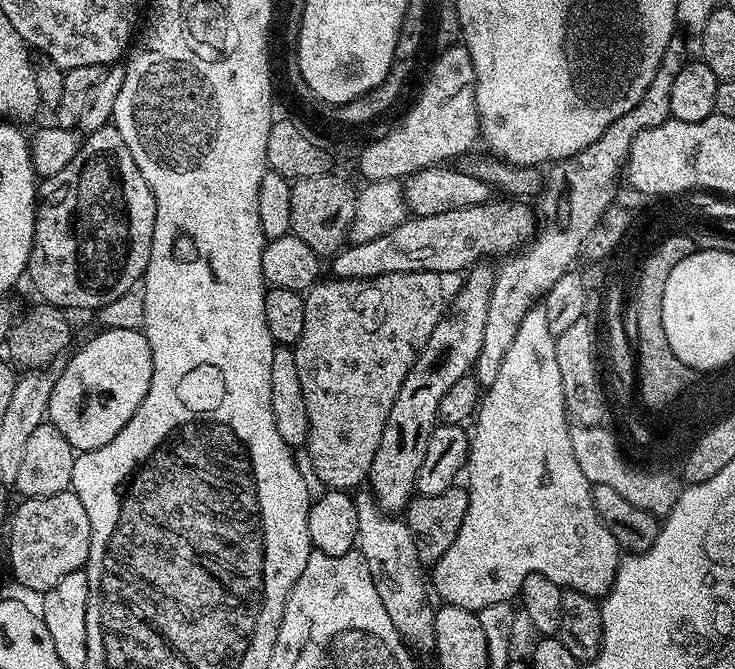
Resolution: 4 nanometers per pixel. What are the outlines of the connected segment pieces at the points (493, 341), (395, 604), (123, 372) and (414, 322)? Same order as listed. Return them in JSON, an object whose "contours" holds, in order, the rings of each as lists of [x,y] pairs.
{"contours":[[[[672,42],[664,51],[664,57],[660,63],[660,69],[656,71],[656,77],[646,86],[646,94],[634,106],[634,110],[626,110],[622,118],[614,118],[610,126],[603,132],[597,140],[590,142],[578,154],[568,156],[565,160],[555,161],[547,169],[544,190],[538,197],[540,212],[538,208],[539,228],[535,236],[528,241],[526,247],[519,254],[511,255],[504,265],[500,264],[496,273],[496,281],[492,297],[490,298],[489,313],[486,319],[486,330],[483,331],[482,350],[474,361],[474,375],[481,386],[489,386],[498,378],[498,370],[502,370],[502,361],[506,359],[506,353],[514,342],[514,334],[518,334],[518,326],[522,326],[522,318],[531,308],[537,307],[538,302],[547,297],[548,291],[562,278],[564,273],[573,267],[571,265],[583,253],[583,242],[590,239],[590,232],[594,227],[598,227],[606,216],[606,205],[611,198],[612,186],[619,181],[621,173],[628,163],[630,146],[634,146],[634,138],[642,134],[642,130],[650,130],[654,126],[666,123],[671,115],[670,110],[670,86],[674,86],[674,78],[678,70],[686,62],[684,48],[678,42]]],[[[357,491],[354,499],[358,510],[356,548],[361,558],[368,563],[372,581],[378,590],[378,598],[382,598],[382,606],[386,606],[386,614],[390,614],[390,622],[394,622],[401,640],[409,649],[417,653],[418,651],[431,653],[436,646],[434,642],[436,608],[428,601],[426,565],[418,558],[416,537],[403,519],[380,508],[371,491]]],[[[104,328],[69,358],[64,369],[59,369],[47,419],[77,453],[106,446],[146,398],[151,377],[150,342],[143,331]]],[[[407,272],[406,274],[386,274],[377,280],[338,280],[324,278],[312,285],[304,297],[304,322],[300,339],[295,341],[292,353],[294,354],[294,366],[298,366],[298,382],[302,382],[302,398],[306,402],[306,414],[308,415],[308,443],[306,451],[312,459],[312,468],[316,471],[318,479],[324,483],[328,490],[356,490],[365,483],[371,463],[378,451],[382,439],[383,427],[386,426],[387,416],[395,399],[398,398],[403,380],[410,374],[415,362],[420,357],[420,351],[427,344],[430,334],[446,313],[446,298],[444,302],[444,284],[435,272]]]]}

